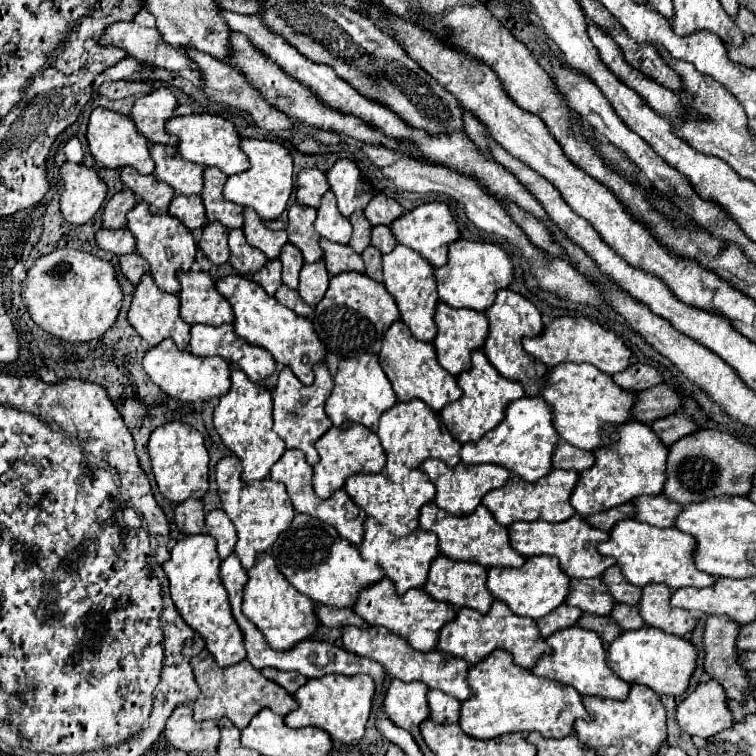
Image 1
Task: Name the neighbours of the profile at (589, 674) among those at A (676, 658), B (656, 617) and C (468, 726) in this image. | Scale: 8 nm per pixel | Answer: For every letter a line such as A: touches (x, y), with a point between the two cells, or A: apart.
A: touches (613, 671)
B: apart
C: touches (556, 680)

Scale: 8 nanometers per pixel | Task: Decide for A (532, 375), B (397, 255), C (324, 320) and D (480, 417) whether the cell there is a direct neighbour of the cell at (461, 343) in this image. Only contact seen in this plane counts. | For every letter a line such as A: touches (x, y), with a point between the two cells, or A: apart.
A: touches (487, 329)
B: touches (434, 321)
C: apart
D: touches (470, 361)

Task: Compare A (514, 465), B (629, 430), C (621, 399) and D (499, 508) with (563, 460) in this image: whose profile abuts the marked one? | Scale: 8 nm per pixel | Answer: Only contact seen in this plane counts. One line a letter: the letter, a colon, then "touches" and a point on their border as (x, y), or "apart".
A: touches (552, 453)
B: touches (591, 465)
C: touches (576, 446)
D: touches (566, 469)

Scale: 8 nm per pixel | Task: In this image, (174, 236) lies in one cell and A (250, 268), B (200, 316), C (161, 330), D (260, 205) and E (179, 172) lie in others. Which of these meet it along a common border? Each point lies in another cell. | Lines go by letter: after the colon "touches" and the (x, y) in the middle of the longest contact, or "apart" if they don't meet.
A: apart
B: touches (178, 280)
C: touches (158, 286)
D: apart
E: apart

